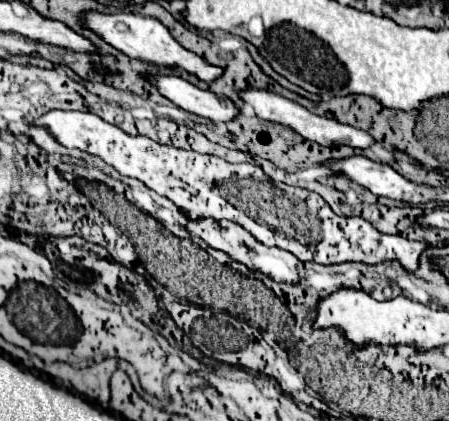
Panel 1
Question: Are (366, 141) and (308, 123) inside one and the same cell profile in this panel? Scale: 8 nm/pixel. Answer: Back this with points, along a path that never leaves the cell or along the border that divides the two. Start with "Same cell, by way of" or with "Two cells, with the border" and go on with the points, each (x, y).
Same cell, by way of (360, 139)

